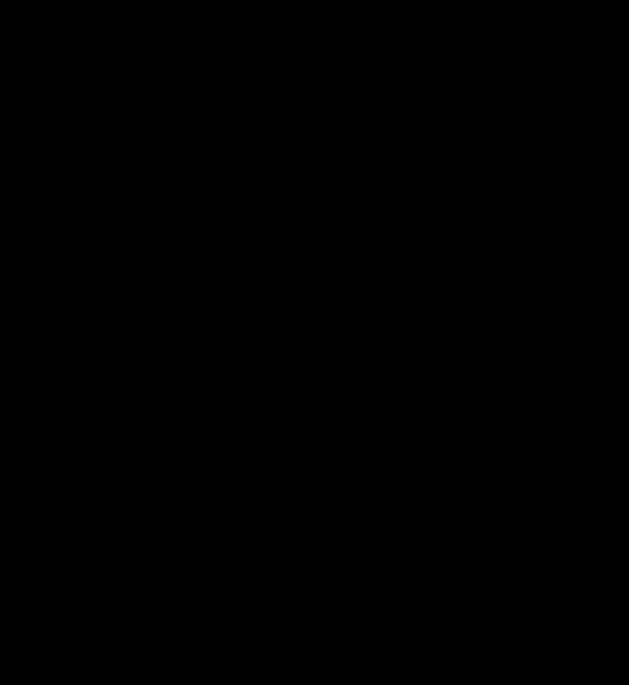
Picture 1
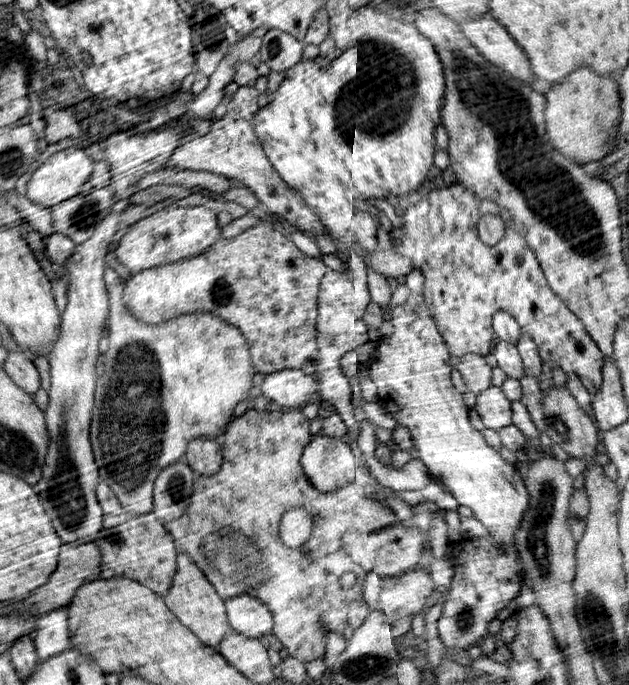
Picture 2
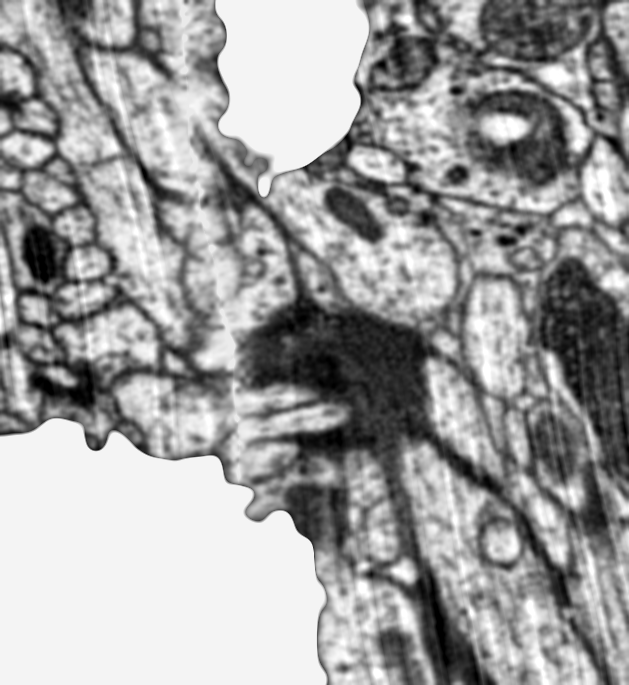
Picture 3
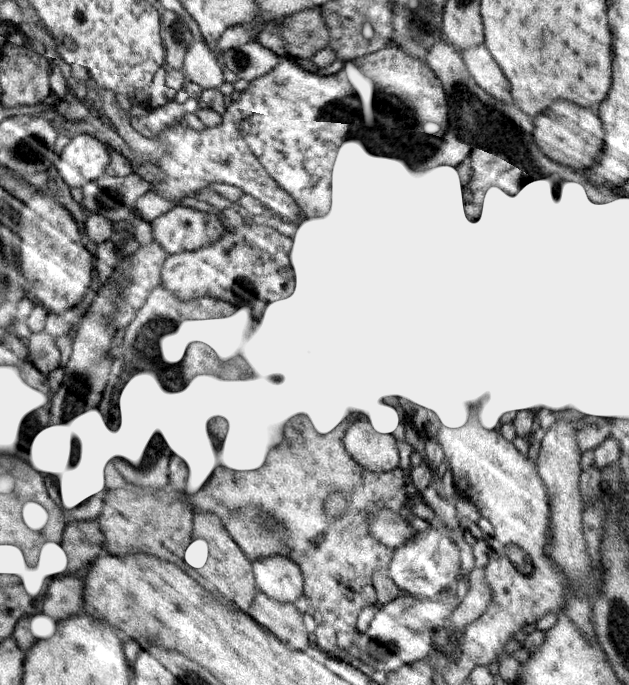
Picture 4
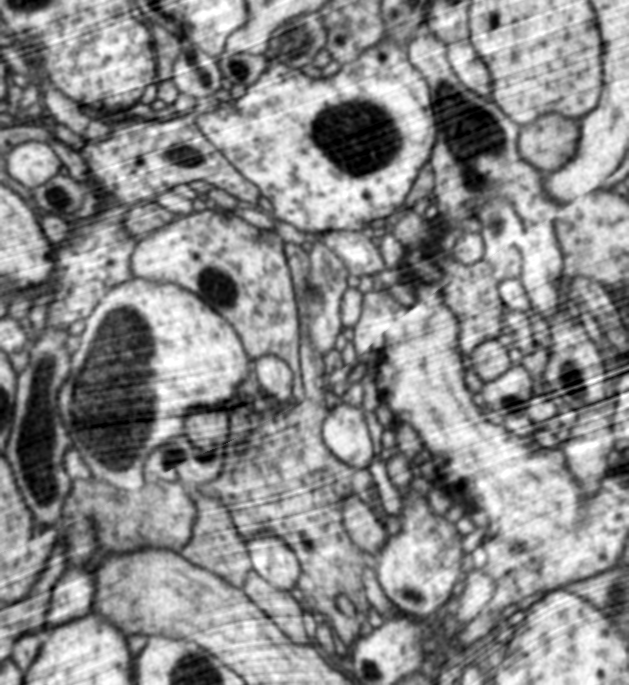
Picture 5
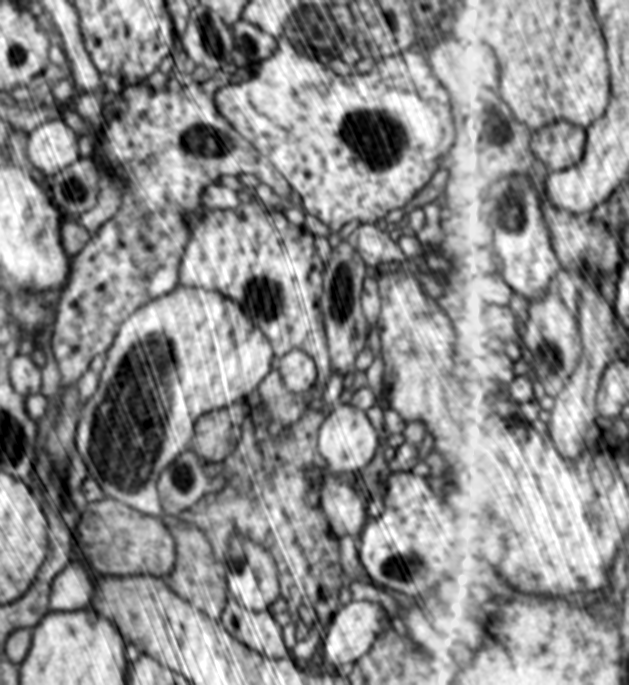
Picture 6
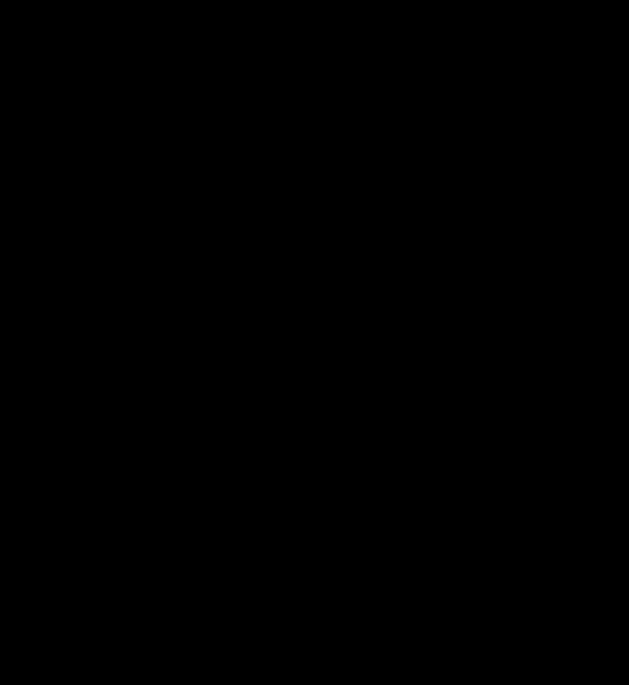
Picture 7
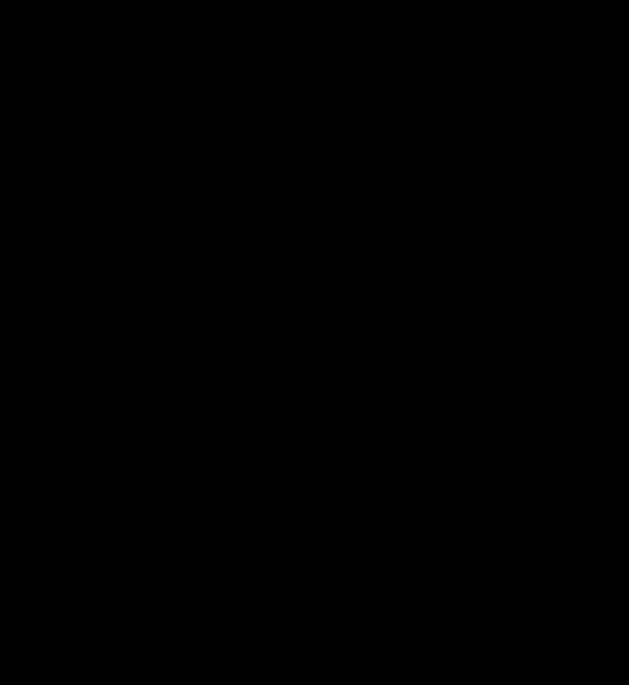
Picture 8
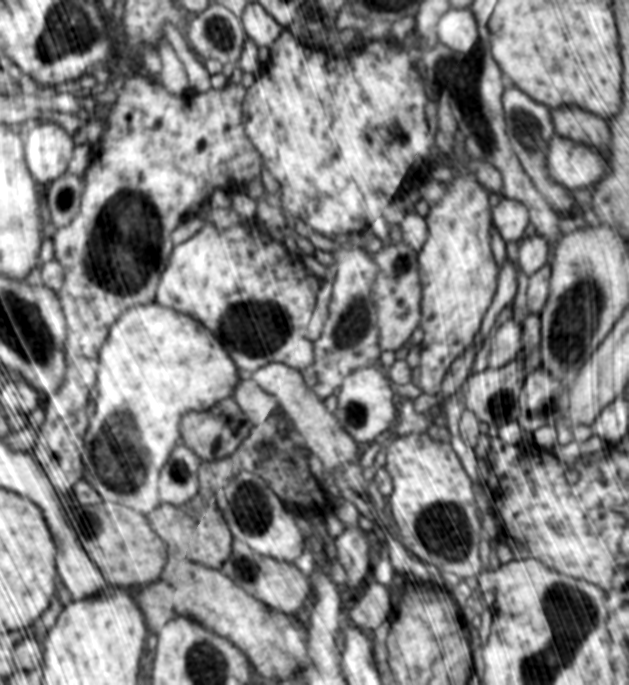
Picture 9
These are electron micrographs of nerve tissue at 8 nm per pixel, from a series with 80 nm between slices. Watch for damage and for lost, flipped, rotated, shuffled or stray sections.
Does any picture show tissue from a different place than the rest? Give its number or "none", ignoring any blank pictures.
3

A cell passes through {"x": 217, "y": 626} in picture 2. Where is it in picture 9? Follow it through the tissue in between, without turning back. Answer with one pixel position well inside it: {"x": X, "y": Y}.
{"x": 205, "y": 539}

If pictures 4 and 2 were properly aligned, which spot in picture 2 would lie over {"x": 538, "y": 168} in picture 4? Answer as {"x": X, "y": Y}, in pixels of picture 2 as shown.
{"x": 540, "y": 155}

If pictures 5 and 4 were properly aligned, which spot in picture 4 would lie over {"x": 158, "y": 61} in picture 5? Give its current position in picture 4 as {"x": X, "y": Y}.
{"x": 167, "y": 43}

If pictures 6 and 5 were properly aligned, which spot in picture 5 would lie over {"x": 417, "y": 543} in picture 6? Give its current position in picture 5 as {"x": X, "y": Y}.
{"x": 433, "y": 560}

